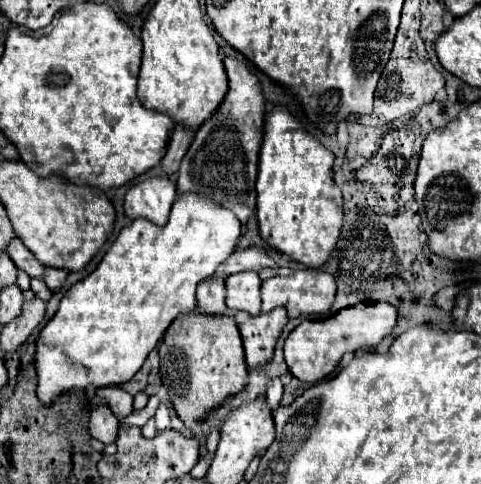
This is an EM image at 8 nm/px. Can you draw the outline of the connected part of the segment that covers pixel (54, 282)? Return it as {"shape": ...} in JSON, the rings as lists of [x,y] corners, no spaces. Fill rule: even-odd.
{"shape":[[[46,267],[46,271],[44,271],[44,283],[48,285],[50,291],[58,291],[62,287],[62,283],[66,281],[66,275],[68,275],[68,271],[64,271],[64,269]]]}

